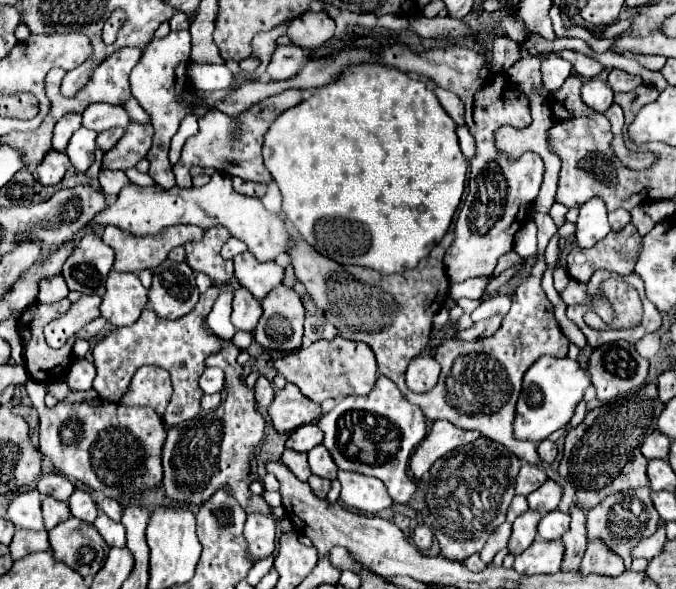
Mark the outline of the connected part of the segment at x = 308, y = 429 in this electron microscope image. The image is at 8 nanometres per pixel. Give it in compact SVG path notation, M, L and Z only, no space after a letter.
M311 423L311 425L303 425L299 429L295 429L289 439L287 439L287 449L293 449L293 451L301 451L301 453L307 453L311 451L315 445L319 445L323 441L323 431Z

